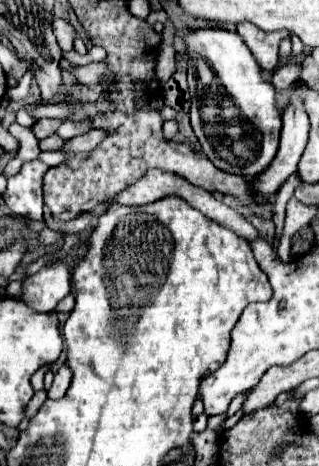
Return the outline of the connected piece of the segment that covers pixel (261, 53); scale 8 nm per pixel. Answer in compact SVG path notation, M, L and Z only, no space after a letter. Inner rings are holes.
M240 23L236 33L242 37L246 47L252 51L254 59L262 65L262 69L270 71L278 65L278 45L282 39L290 37L288 31L276 31L276 35L266 35L252 23Z

